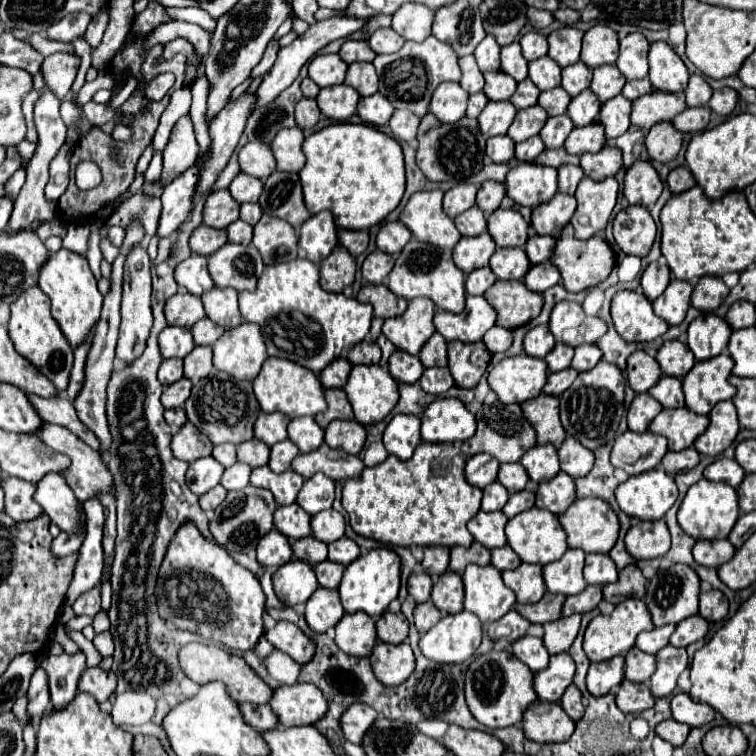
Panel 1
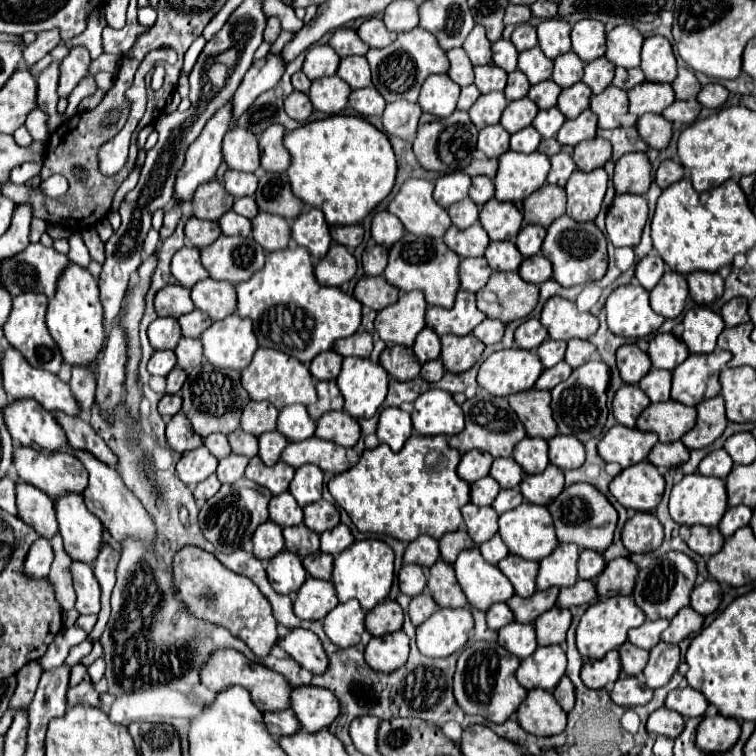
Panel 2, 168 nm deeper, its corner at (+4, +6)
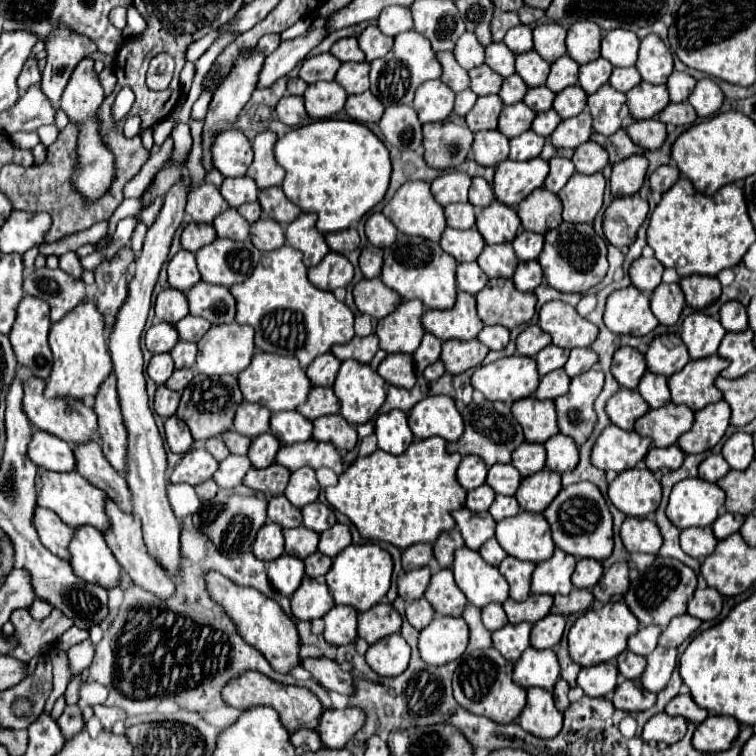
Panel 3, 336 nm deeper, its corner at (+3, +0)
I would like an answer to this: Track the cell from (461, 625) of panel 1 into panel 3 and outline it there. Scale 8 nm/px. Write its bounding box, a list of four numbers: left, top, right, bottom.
[418,617,468,665]

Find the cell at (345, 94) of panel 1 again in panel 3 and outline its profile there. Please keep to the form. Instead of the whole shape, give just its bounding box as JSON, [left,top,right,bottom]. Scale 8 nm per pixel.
[304,81,348,119]

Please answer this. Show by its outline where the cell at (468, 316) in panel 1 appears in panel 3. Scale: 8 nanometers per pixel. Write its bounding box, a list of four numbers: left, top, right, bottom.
[422,291,484,341]

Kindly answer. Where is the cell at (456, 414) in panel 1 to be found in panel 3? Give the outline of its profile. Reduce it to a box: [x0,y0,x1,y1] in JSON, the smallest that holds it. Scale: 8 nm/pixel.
[408,395,464,441]

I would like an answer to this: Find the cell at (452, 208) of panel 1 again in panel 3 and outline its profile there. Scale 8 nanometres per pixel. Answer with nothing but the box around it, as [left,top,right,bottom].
[432,171,470,207]

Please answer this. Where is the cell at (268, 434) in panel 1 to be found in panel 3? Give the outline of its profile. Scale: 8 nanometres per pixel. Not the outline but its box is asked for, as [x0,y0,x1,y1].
[234,401,270,437]

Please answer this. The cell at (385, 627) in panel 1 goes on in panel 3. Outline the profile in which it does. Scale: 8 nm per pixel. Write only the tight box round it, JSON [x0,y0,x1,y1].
[358,603,402,645]

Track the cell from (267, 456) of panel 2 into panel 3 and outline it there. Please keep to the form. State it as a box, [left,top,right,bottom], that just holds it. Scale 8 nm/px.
[248,433,280,469]

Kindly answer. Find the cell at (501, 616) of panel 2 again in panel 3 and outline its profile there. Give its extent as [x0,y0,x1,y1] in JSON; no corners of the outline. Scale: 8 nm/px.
[482,603,508,631]

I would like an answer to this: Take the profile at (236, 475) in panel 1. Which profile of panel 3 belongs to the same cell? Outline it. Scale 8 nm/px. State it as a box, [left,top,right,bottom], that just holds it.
[214,455,252,489]

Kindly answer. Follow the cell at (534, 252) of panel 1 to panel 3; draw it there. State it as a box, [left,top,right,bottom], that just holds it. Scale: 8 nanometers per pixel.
[512,231,544,261]

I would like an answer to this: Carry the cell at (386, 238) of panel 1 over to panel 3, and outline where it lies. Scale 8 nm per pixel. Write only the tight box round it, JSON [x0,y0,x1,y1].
[366,213,396,247]

